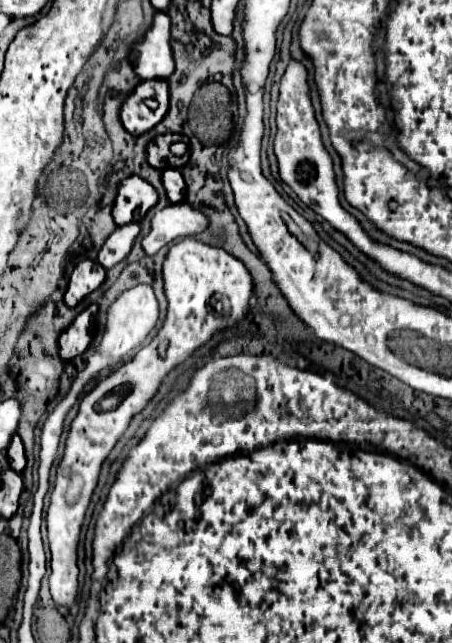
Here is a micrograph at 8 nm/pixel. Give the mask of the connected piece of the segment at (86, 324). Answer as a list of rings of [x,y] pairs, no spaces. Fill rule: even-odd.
[[[85,315],[75,317],[75,321],[61,333],[59,337],[59,357],[63,361],[69,361],[71,357],[77,357],[87,351],[91,345],[91,321]]]

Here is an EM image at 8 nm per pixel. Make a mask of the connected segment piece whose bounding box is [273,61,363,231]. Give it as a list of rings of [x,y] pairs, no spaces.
[[[291,61],[287,65],[287,71],[281,79],[279,87],[279,101],[277,101],[277,133],[273,141],[273,153],[279,161],[279,171],[287,171],[287,185],[295,189],[295,193],[301,193],[301,201],[319,213],[333,229],[337,231],[363,231],[361,225],[339,205],[337,201],[337,185],[335,185],[335,173],[329,153],[325,151],[321,143],[319,125],[315,121],[315,113],[309,99],[309,83],[307,83],[307,71],[301,63]]]

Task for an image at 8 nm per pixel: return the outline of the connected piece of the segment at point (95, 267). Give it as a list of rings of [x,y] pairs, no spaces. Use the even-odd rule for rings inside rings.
[[[85,259],[85,261],[77,263],[69,275],[67,291],[63,297],[65,305],[75,307],[85,295],[95,291],[103,281],[105,281],[105,269],[97,261]]]

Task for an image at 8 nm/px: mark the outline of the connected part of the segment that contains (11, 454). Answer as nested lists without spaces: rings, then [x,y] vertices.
[[[13,435],[13,441],[9,443],[9,449],[7,449],[7,457],[9,457],[9,465],[13,471],[21,473],[25,469],[25,451],[23,451],[23,443],[19,439],[19,435]]]

